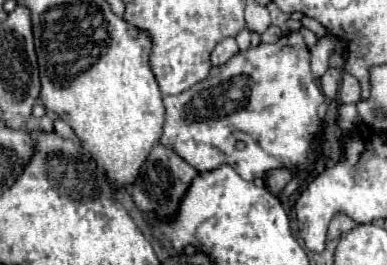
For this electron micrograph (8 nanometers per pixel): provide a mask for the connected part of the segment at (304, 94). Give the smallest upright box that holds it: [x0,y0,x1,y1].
[161,32,325,180]

